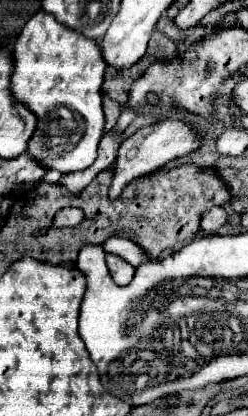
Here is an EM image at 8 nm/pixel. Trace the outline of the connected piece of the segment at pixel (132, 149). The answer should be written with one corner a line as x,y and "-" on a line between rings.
179,119
157,121
157,123
149,125
149,127
143,127
143,129
135,131
119,147
119,155
117,155
117,161
115,161
115,175
113,175
113,183
111,183
111,189
109,189
109,197
117,199
121,189
129,181
137,179
141,175
153,173
153,171
161,169
165,163
169,163
169,161
173,161
177,157
193,153
195,149
199,149
199,145
201,145
201,135
195,133
185,121
179,121

